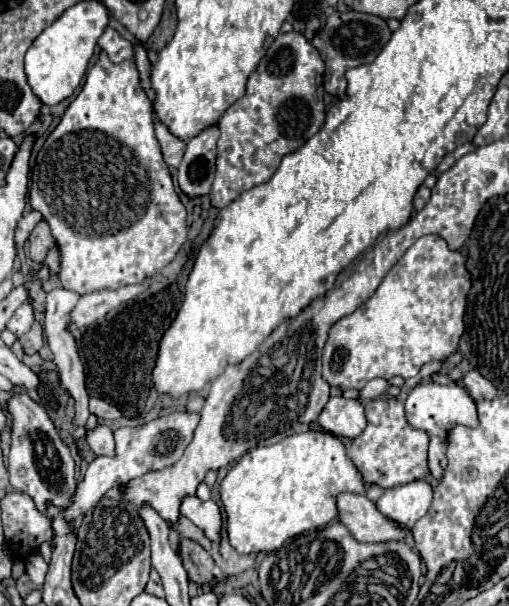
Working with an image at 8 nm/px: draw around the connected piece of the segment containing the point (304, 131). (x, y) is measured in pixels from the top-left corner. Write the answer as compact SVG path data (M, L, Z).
M289 32L275 38L267 54L259 62L257 70L249 76L245 96L239 98L219 120L221 136L217 142L217 174L209 194L213 208L221 210L229 206L239 196L241 190L249 190L257 184L265 184L265 180L271 180L273 172L279 168L281 158L301 148L305 140L309 140L309 136L319 132L321 124L325 122L323 72L325 72L325 62L321 60L321 54L303 34Z

